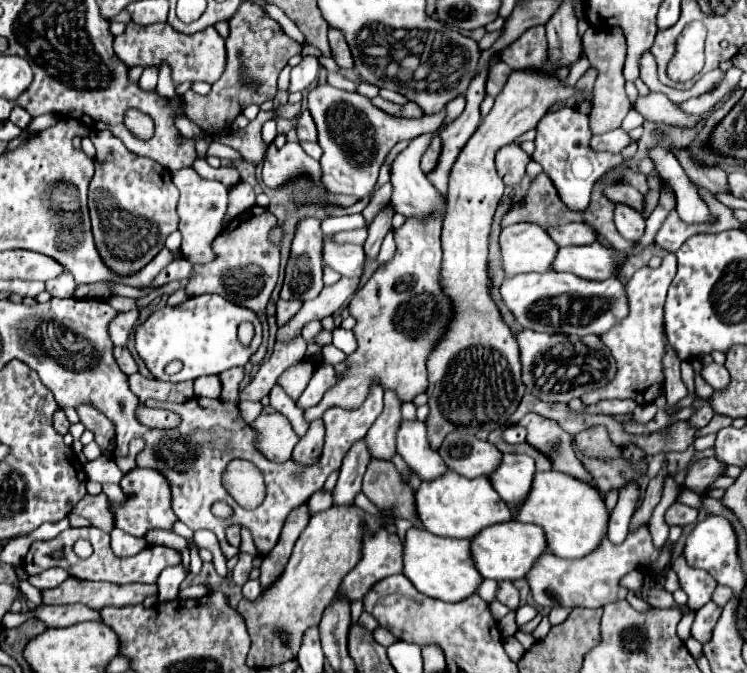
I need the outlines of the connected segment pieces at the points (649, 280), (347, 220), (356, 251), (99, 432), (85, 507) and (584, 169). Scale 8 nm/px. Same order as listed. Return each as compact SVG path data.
M665 254L659 268L641 268L633 274L633 278L625 284L627 298L629 298L629 316L627 320L619 322L617 328L611 328L607 336L603 336L603 344L611 348L611 354L619 362L617 376L611 384L587 392L581 396L585 404L597 404L599 400L607 398L633 398L639 404L651 404L663 392L663 356L667 352L667 334L665 334L665 320L663 320L663 304L667 296L667 288L677 272L677 256Z
M349 214L349 216L335 216L335 218L325 218L321 222L321 228L325 234L337 234L345 230L355 230L355 228L365 228L365 218L363 214Z
M325 238L325 264L329 264L335 272L347 278L363 276L363 246L355 244L333 244L331 238Z
M91 404L79 406L77 408L77 414L79 414L79 420L85 424L85 428L89 428L95 434L95 442L101 446L101 450L105 454L111 452L111 446L113 446L113 426L105 418L105 414L99 412Z
M103 492L97 496L85 494L83 500L79 500L79 504L73 508L73 512L87 518L95 528L99 528L107 534L111 534L111 530L115 528L115 514Z
M563 106L559 110L547 112L539 124L537 124L537 136L535 136L535 152L533 160L539 162L553 180L561 200L571 210L583 210L589 204L591 188L595 180L599 180L607 170L615 168L621 162L621 154L611 152L595 152L589 142L593 138L589 130L589 116L581 114L577 108Z

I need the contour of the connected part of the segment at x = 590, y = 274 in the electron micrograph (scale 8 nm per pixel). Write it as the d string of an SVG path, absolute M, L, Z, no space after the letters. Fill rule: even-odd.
M595 242L591 246L559 248L559 258L555 258L551 270L571 272L587 280L607 280L611 276L617 276L621 266L629 258L631 258L629 252L615 252Z

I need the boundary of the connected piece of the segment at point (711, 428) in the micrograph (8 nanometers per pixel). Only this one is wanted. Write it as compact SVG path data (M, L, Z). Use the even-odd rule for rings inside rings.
M715 414L713 418L711 418L711 422L703 428L703 430L699 430L699 432L703 432L703 434L709 434L709 432L719 432L721 428L725 428L725 426L731 426L731 418L729 416L721 416L721 414Z

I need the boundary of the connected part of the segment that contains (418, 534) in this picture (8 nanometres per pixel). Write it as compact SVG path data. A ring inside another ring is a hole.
M409 528L405 534L405 544L403 544L403 562L407 578L413 582L413 586L431 596L439 598L443 602L461 602L467 600L471 594L477 592L477 588L483 582L483 576L475 568L471 560L471 542L461 540L461 538L443 538L435 536L427 530L421 528Z

